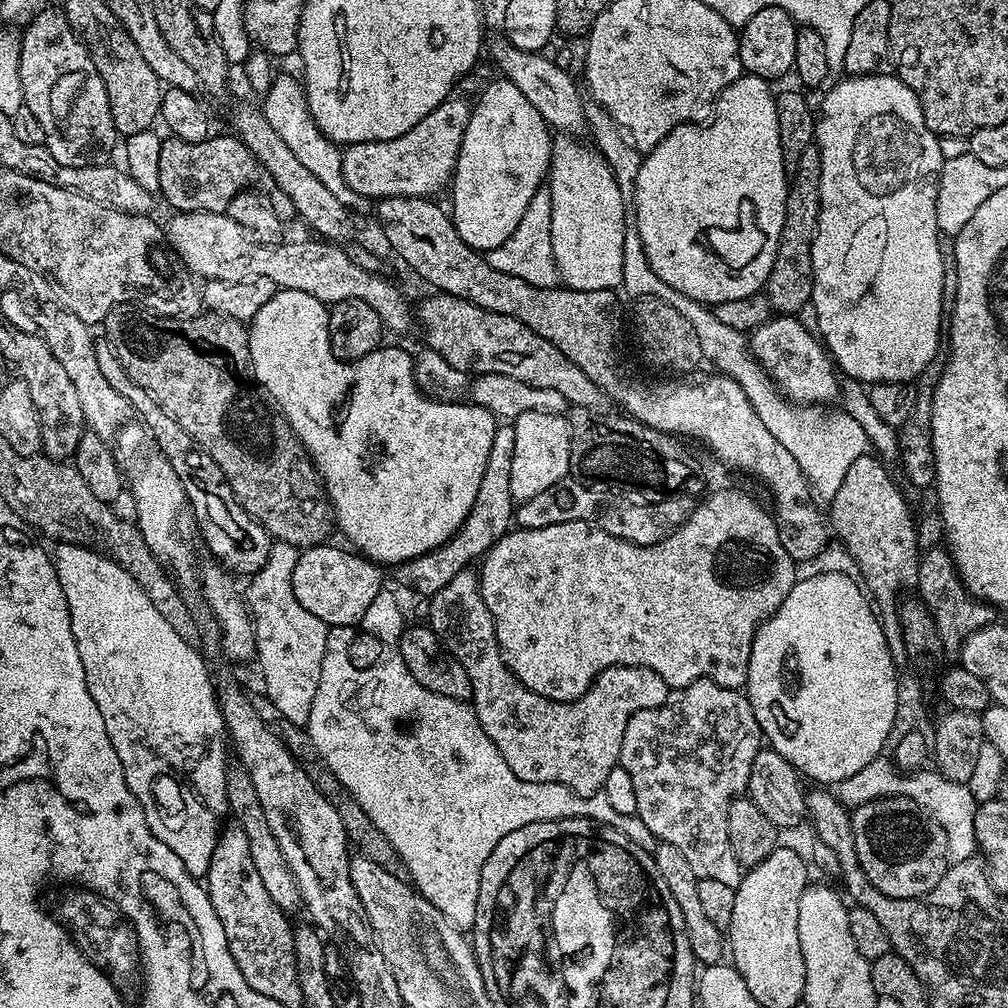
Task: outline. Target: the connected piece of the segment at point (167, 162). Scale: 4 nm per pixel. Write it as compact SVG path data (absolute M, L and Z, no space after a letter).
M209 135L202 142L186 142L175 138L162 139L162 159L158 161L159 195L176 212L223 212L227 213L230 202L240 192L249 190L260 193L280 208L276 191L280 188L270 178L270 170L254 158L254 154L239 136Z

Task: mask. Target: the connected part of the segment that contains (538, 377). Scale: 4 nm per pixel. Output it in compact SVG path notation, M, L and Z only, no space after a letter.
M432 294L414 312L418 328L424 331L423 343L446 358L455 370L467 374L485 376L486 374L506 374L506 378L518 378L539 388L558 390L572 408L585 408L591 412L601 411L606 397L602 389L594 386L558 346L546 342L530 326L510 318L506 314L487 312L462 296Z

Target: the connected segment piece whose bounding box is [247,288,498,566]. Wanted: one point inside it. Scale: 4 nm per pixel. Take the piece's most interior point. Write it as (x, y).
(401, 470)

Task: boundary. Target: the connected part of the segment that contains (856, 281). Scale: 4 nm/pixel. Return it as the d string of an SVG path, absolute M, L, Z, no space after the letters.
M873 74L870 76L848 76L840 80L828 93L824 96L820 108L818 104L819 116L816 122L816 134L814 137L815 147L820 149L820 161L822 162L822 186L820 187L820 213L818 214L818 230L814 234L814 242L812 243L812 299L810 306L816 311L815 331L818 333L819 339L828 350L828 355L832 357L837 369L849 380L859 380L865 386L874 384L907 384L915 381L922 374L922 370L926 370L926 366L930 366L930 362L941 351L940 349L940 319L946 316L946 301L942 298L942 290L944 289L944 271L942 270L942 254L940 253L940 237L942 235L938 226L938 218L936 217L936 199L938 198L938 178L940 171L944 165L945 159L940 149L940 141L936 133L930 130L930 126L926 126L926 118L922 118L922 106L918 102L918 98L914 94L914 90L910 90L910 86L906 86L901 82L899 76L889 74L889 76L880 76L881 74Z

